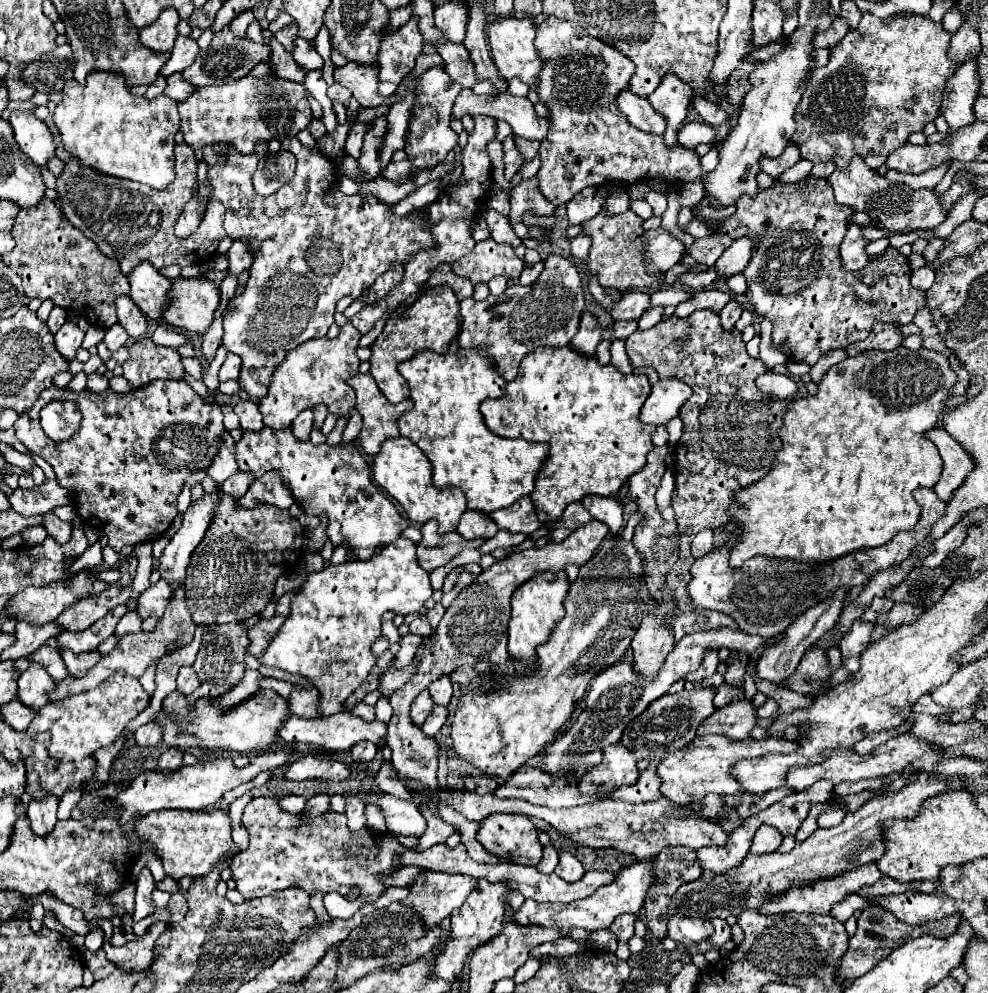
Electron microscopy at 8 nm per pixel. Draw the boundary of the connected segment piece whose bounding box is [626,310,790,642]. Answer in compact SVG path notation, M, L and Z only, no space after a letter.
M696 310L686 318L672 314L650 330L636 330L626 340L626 352L634 368L654 366L660 378L676 376L692 388L690 400L680 408L684 432L674 450L676 490L672 494L672 508L680 534L680 558L666 576L666 586L676 602L670 616L672 636L678 642L696 630L712 630L716 626L732 626L736 630L738 626L728 614L692 608L686 590L692 566L690 544L700 530L716 530L728 524L728 510L736 504L734 492L756 484L772 470L774 458L782 448L778 428L790 398L780 400L758 390L756 378L768 372L766 364L760 358L752 358L744 348L742 334L738 330L724 330L718 314L712 310Z

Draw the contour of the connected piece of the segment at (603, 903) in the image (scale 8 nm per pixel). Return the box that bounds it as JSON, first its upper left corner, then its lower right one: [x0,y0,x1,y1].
[514,856,656,936]

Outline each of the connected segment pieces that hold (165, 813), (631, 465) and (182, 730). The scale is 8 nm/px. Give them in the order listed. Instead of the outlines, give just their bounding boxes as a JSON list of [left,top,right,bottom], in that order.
[[134,808,236,880],[480,346,654,522],[156,690,290,752]]

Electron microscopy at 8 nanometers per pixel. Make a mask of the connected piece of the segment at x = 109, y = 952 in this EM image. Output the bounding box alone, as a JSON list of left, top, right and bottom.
[102,922,166,970]

